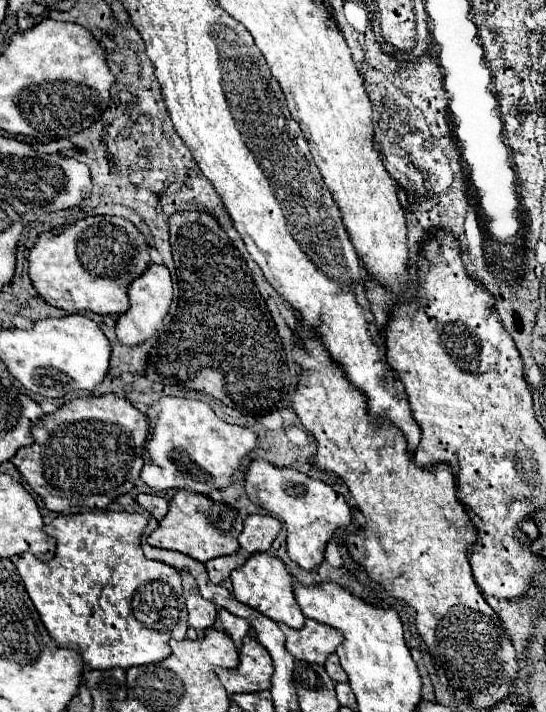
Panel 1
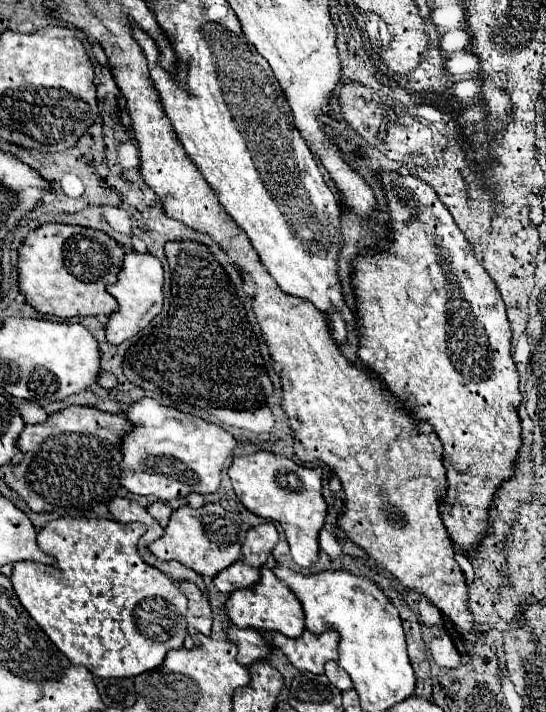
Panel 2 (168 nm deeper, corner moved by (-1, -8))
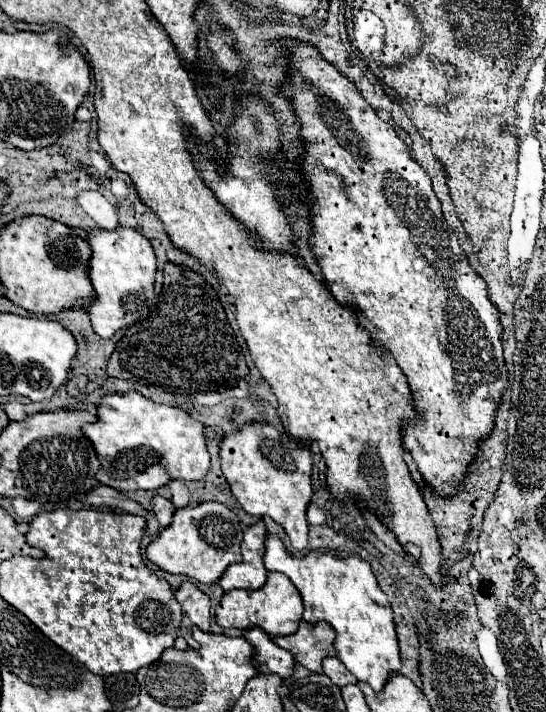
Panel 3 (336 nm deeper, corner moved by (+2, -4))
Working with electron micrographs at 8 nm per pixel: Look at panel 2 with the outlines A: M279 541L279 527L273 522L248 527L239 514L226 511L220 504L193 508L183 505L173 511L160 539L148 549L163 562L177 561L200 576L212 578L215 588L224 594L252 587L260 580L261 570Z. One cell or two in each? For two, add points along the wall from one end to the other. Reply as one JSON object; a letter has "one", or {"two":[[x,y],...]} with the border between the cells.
{"A":{"two":[[248,527],[241,545],[241,558],[225,569],[220,570],[212,578]]}}

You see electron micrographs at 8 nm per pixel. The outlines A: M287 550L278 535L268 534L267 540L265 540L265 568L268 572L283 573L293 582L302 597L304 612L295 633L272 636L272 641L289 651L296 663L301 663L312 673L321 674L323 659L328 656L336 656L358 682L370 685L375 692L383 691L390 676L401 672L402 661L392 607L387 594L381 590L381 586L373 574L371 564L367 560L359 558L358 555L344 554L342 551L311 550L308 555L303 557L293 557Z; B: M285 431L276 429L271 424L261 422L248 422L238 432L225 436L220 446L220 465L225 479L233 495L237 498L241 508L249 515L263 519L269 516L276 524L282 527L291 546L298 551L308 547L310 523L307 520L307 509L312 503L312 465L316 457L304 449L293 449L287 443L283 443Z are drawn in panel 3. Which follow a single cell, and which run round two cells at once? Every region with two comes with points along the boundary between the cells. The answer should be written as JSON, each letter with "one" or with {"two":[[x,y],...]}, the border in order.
{"A":{"two":[[302,620],[311,624],[322,620],[331,627],[335,633],[332,647],[336,655]]},"B":"one"}

